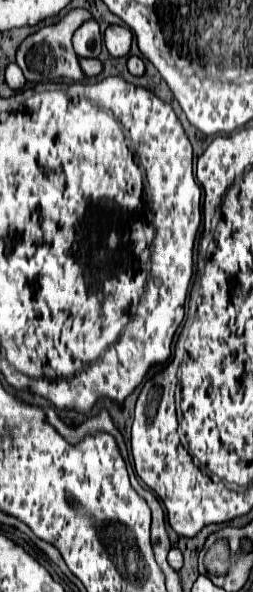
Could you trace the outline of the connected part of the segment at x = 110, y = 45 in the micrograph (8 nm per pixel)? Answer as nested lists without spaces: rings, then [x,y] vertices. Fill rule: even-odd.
[[[109,26],[109,28],[105,30],[103,40],[105,40],[105,46],[107,46],[109,54],[117,58],[117,56],[127,56],[127,52],[129,52],[129,48],[131,48],[133,36],[131,36],[129,28]]]

